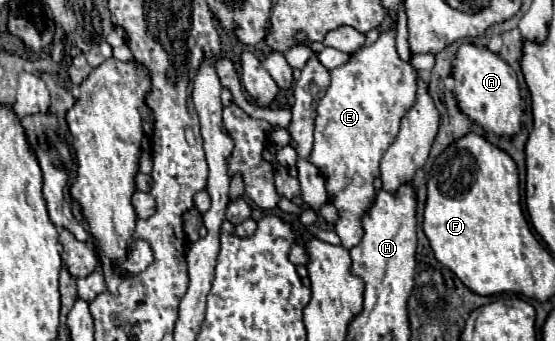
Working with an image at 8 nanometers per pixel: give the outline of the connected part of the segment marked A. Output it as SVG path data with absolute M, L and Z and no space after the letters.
M462 44L456 52L456 62L452 68L452 76L456 80L454 96L458 100L460 110L484 126L486 130L500 136L514 136L520 132L522 118L522 98L516 80L516 72L508 66L500 54L490 52L488 48L476 44Z

